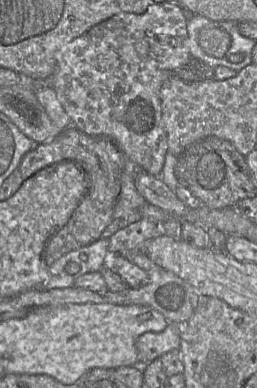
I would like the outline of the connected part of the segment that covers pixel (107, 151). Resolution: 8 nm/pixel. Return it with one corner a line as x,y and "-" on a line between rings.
70,126
63,130
53,140
43,144
35,144
35,147
27,152
22,158
18,170
20,171
23,179
26,180
43,168
62,161
75,162
82,168
87,179
88,190
69,219
67,228
80,245
85,246
100,239
105,228
111,223
115,203
121,190
121,174
123,172
126,159
127,158
123,152
112,139
107,137
91,136
73,126

